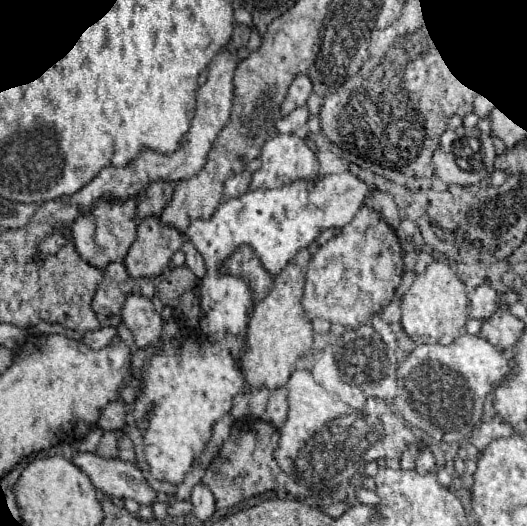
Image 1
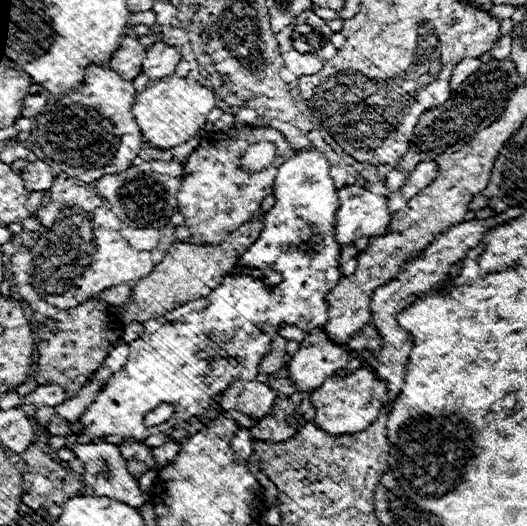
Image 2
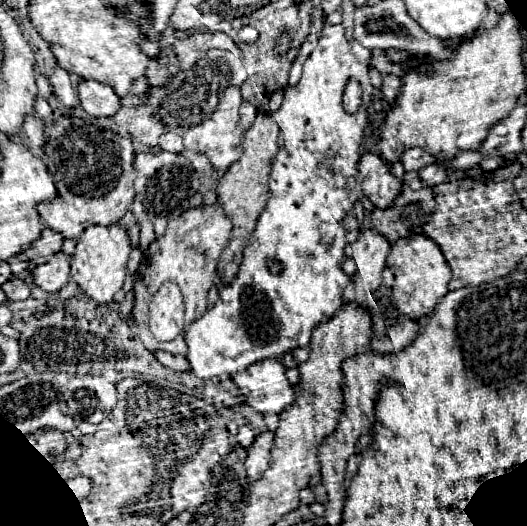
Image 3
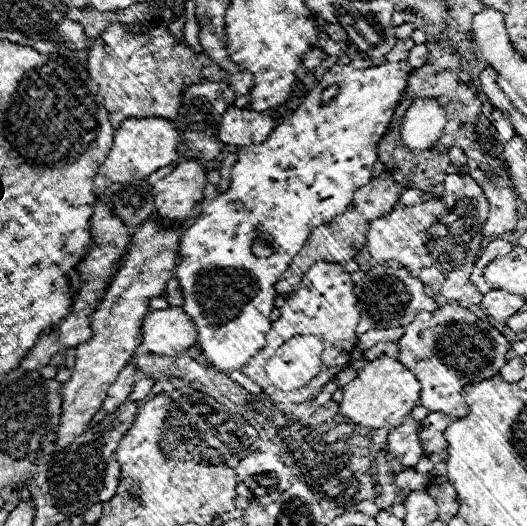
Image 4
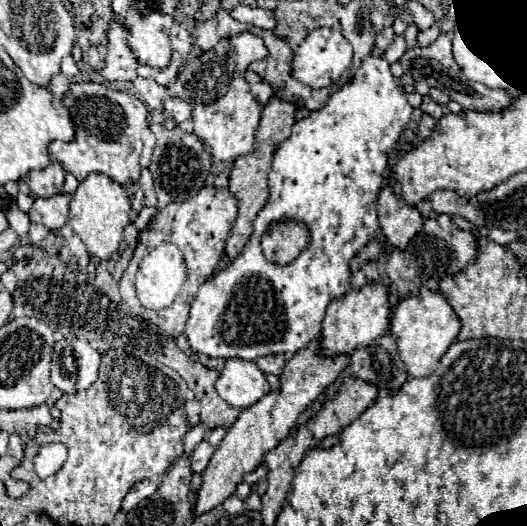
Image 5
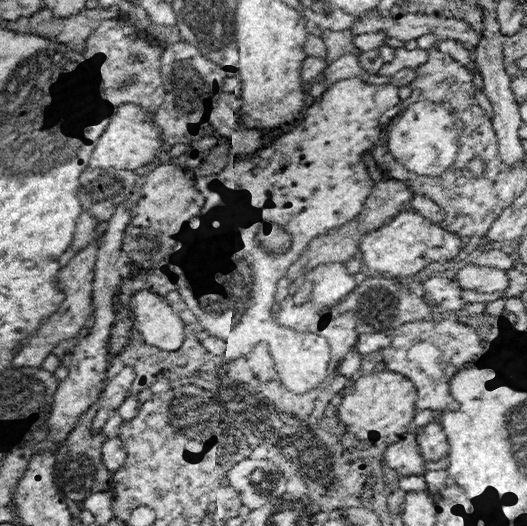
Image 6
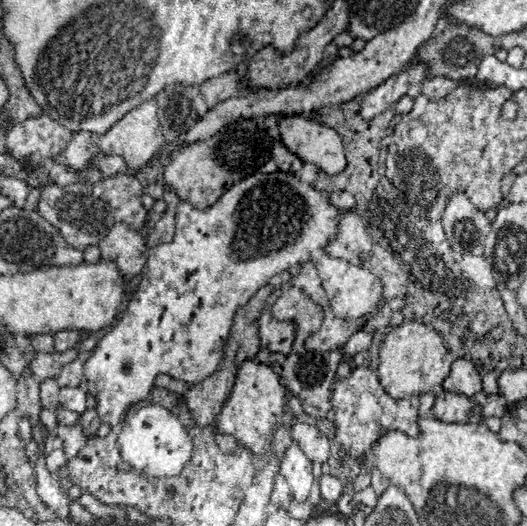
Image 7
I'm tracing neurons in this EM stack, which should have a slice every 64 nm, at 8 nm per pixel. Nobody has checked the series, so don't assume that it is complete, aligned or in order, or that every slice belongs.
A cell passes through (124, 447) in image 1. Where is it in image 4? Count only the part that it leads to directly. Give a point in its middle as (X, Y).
(333, 50)

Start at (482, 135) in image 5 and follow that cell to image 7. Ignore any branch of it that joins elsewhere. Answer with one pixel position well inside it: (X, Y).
(83, 296)

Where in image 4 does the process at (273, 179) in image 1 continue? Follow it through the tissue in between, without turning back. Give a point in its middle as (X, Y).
(165, 332)

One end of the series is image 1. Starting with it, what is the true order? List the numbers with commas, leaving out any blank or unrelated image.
1, 2, 3, 4, 5, 6, 7

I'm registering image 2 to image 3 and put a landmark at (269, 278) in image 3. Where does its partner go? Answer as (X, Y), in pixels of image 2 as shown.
(274, 265)

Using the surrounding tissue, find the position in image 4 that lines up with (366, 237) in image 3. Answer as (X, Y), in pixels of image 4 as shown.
(206, 169)

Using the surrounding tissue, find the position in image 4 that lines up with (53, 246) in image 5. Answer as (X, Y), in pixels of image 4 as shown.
(374, 454)

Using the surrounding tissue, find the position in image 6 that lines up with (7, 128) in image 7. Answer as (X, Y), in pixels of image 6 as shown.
(93, 18)

